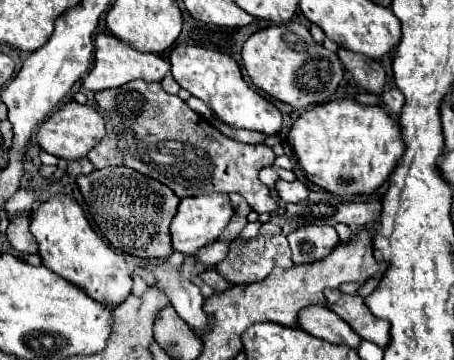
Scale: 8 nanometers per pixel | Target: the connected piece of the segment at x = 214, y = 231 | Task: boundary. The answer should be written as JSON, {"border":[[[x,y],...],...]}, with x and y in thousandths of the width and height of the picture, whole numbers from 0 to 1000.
{"border":[[[467,536],[467,542],[401,553],[392,592],[388,592],[388,603],[374,625],[383,692],[396,697],[396,703],[410,703],[410,708],[427,708],[441,686],[480,669],[480,658],[489,653],[489,642],[507,619],[511,597],[515,597],[515,575],[511,575],[498,536]]]}

